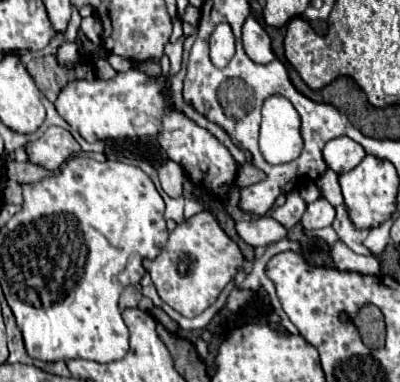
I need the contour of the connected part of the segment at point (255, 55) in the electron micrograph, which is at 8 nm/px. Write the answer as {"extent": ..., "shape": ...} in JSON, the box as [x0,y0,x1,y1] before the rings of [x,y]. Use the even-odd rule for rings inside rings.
{"extent":[243,17,275,63],"shape":[[[247,17],[243,23],[243,47],[255,63],[271,63],[275,59],[269,35],[253,17]]]}

